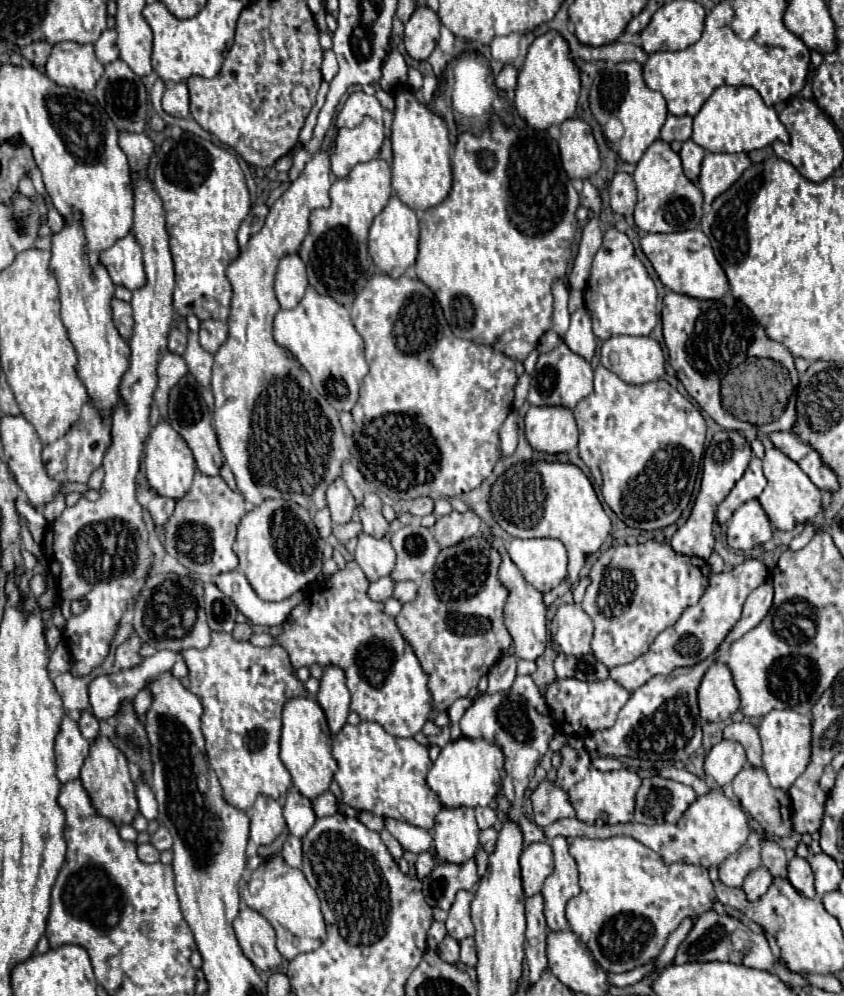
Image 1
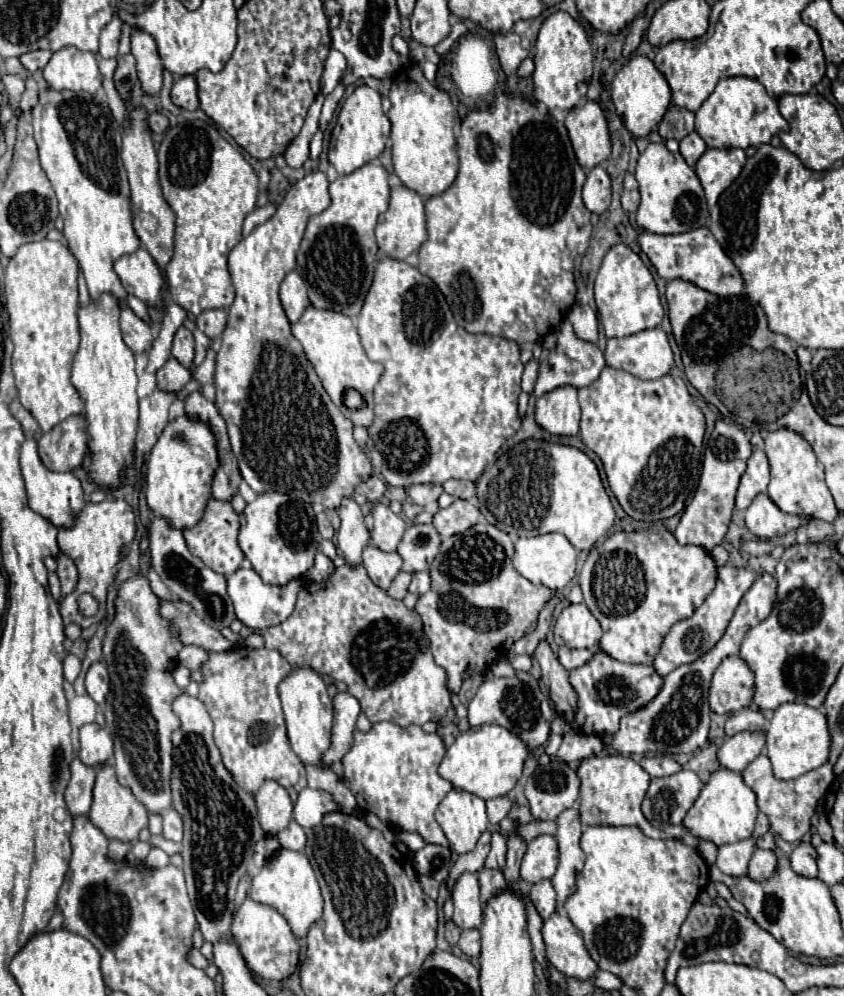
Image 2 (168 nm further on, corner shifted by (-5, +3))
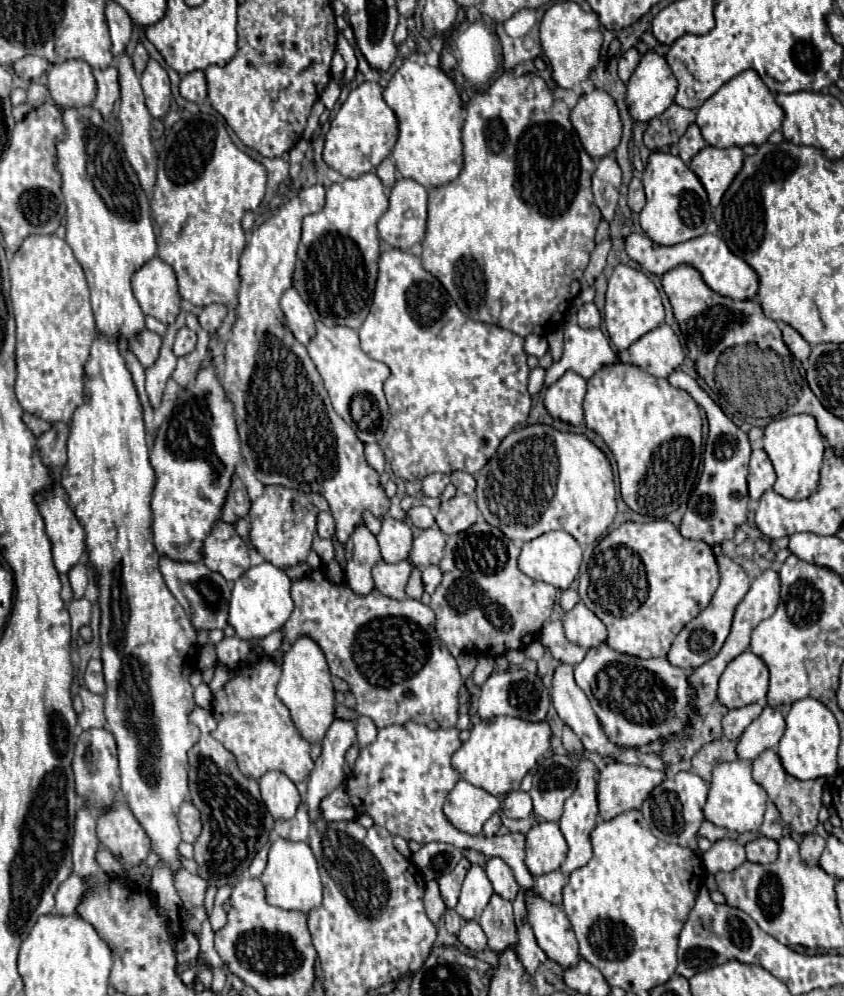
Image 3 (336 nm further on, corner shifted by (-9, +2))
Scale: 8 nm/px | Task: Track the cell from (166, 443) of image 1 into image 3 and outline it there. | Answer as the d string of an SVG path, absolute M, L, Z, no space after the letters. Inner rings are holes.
M209 364L201 368L195 380L181 390L179 398L175 400L171 416L161 422L155 444L151 448L151 466L157 474L157 484L155 484L153 502L151 502L153 544L159 556L179 560L179 562L203 560L203 540L211 534L213 524L221 518L221 508L225 504L231 478L239 462L241 462L241 448L239 448L239 436L235 426L235 410L231 400L225 394L221 380L217 378L215 366Z

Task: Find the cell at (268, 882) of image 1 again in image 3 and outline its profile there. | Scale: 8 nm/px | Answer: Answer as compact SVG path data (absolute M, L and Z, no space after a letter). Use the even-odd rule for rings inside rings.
M275 838L269 848L269 860L265 872L261 874L261 882L267 890L267 902L283 910L301 910L307 914L311 908L317 908L321 904L323 886L319 868L307 842L289 842L283 838Z

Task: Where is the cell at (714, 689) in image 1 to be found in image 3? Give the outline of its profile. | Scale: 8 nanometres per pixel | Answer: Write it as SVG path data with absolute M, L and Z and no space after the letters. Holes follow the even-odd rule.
M751 650L731 660L719 678L717 698L727 708L741 708L761 702L769 690L769 670Z

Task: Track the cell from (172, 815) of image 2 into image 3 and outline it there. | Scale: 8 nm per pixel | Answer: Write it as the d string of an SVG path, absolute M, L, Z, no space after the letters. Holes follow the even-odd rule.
M187 800L183 806L181 806L181 812L179 812L179 826L181 826L181 834L183 834L183 840L193 844L199 836L199 828L203 828L201 824L201 816L199 816L199 810L191 804L191 800Z

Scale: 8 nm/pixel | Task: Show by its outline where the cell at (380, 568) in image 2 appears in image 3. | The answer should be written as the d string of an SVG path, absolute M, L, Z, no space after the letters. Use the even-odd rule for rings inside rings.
M407 560L397 562L397 564L387 564L379 562L373 568L373 580L375 580L375 590L379 590L383 596L393 598L393 600L405 600L405 584L411 574L411 564Z

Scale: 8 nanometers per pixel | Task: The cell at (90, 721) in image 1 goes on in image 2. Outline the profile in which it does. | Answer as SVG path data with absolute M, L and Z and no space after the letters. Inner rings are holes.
M97 723L83 725L79 729L79 757L87 765L101 765L107 763L109 757L113 755L113 739L111 735Z

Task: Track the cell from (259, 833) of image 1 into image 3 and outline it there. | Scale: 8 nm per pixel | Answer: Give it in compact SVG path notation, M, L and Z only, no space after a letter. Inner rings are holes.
M265 772L259 780L259 786L261 798L275 820L287 820L295 816L299 806L299 792L283 772Z

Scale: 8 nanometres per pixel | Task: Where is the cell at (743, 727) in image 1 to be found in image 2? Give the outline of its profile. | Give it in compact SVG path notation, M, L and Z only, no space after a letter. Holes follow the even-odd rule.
M749 707L737 711L735 715L729 717L725 723L725 733L727 737L741 733L741 731L751 731L751 733L761 733L765 729L765 717L759 711L753 711Z

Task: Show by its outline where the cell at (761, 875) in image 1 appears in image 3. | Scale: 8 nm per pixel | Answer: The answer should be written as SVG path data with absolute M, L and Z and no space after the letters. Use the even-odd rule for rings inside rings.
M757 836L755 840L745 844L745 852L747 852L747 860L757 864L769 864L777 856L777 842L765 836Z

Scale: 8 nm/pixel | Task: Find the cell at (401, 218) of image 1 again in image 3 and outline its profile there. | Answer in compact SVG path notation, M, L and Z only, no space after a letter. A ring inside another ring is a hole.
M409 178L397 180L389 194L389 208L377 222L379 236L393 248L409 250L413 244L423 240L425 222L427 222L427 190L415 180L409 180Z

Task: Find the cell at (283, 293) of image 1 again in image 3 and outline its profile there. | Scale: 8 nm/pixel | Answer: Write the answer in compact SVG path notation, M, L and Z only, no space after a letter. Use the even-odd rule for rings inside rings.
M289 288L281 298L281 310L285 314L285 324L293 332L293 336L307 346L311 342L311 336L315 336L315 320L307 308L307 304L301 300L295 288Z

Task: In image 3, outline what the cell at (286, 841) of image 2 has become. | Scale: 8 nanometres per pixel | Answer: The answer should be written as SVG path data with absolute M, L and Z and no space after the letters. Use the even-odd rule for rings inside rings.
M301 804L297 814L291 820L277 820L275 822L275 832L291 842L305 842L309 836L309 816L307 816L307 808Z

